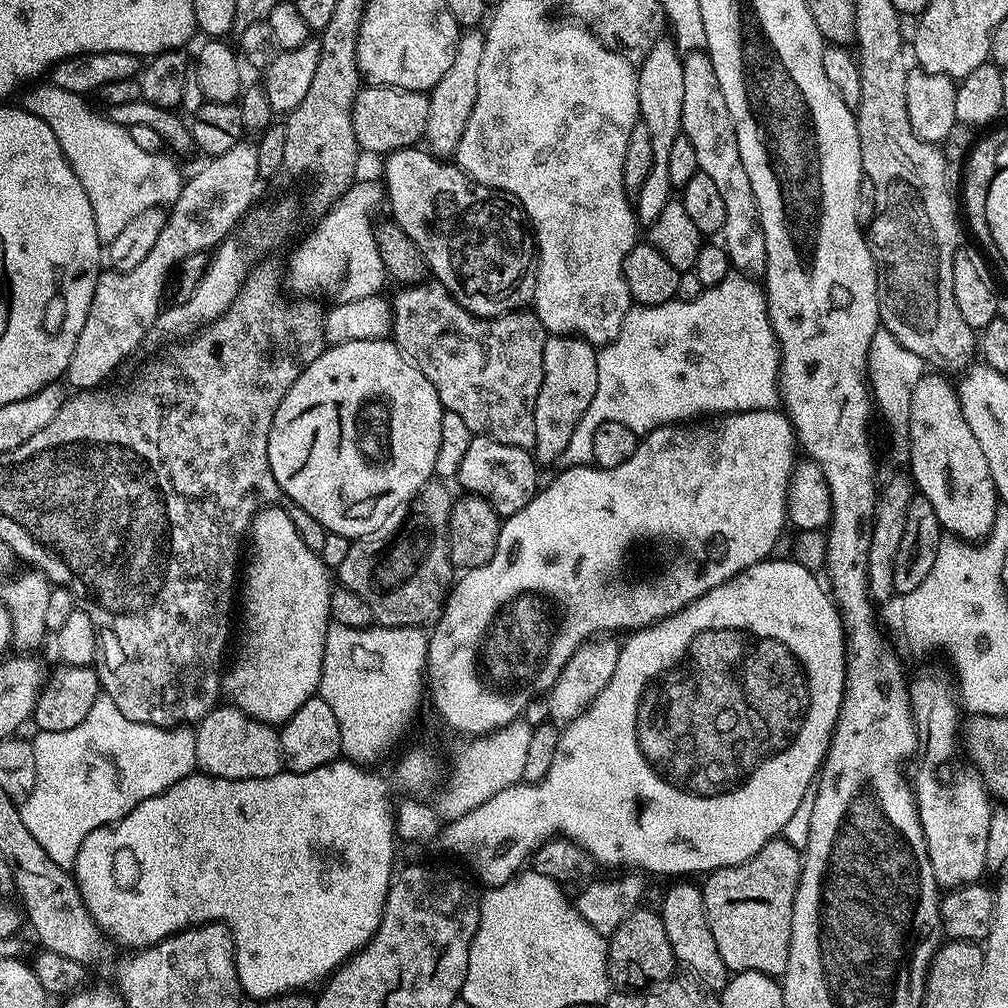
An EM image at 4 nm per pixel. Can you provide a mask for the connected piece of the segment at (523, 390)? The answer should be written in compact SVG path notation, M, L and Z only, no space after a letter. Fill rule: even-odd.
M435 278L429 279L427 282L419 282L401 287L399 291L400 293L394 298L391 297L390 300L392 314L391 339L403 356L426 377L430 382L430 386L434 386L441 406L447 411L460 415L462 422L466 422L466 426L470 426L470 430L475 435L488 436L491 440L497 440L506 446L518 446L519 448L529 450L535 449L534 406L538 402L538 390L542 390L542 378L544 377L542 354L544 353L544 347L549 337L549 333L542 326L542 322L537 318L535 311L517 310L514 312L506 312L503 316L494 316L491 318L474 316L471 312L467 312L467 310L450 295L446 290L446 286L442 286L440 281Z

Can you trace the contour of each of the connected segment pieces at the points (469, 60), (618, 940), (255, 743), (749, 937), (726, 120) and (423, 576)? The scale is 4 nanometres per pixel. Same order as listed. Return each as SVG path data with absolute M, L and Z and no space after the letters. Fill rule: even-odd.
M467 29L456 44L454 60L450 68L429 91L430 117L425 132L425 145L437 157L444 158L453 155L462 131L469 121L470 111L477 100L478 69L482 64L482 52L485 49L484 32L481 29Z
M632 911L607 937L607 941L608 979L617 989L647 990L673 979L678 968L676 955L670 946L670 938L666 938L666 926L662 926L655 911Z
M235 706L227 707L213 708L195 725L197 769L227 780L261 780L278 775L282 771L279 731Z
M777 838L762 846L762 850L758 850L758 854L754 854L746 862L707 873L705 880L708 881L702 884L706 918L710 934L714 934L718 954L722 954L722 962L726 962L729 973L761 972L773 978L783 977L790 958L794 898L800 885L801 867L802 852L783 838Z
M704 54L685 55L682 62L682 71L686 78L686 94L682 94L682 134L688 139L690 146L694 146L694 154L698 154L700 171L710 177L714 186L718 186L718 194L722 194L722 203L726 205L722 247L728 253L731 267L739 275L749 278L763 277L768 263L760 211L756 205L754 190L750 186L750 178L746 178L746 166L742 166L738 134L734 130L730 110L726 110L726 98L722 98L714 66Z
M439 478L427 480L407 505L408 517L400 528L400 533L392 540L392 545L377 560L364 564L363 543L349 543L346 550L346 562L340 567L339 583L354 594L358 594L370 606L373 621L381 628L419 628L435 621L439 617L444 601L454 583L454 565L450 558L450 514L454 495L449 485Z

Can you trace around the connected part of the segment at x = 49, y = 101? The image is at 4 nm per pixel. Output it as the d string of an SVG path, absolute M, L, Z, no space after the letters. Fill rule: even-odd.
M36 82L25 87L28 89L21 94L19 103L25 112L42 118L46 126L54 130L54 138L58 138L58 146L62 146L64 157L74 170L78 182L82 182L82 190L86 190L86 198L90 198L90 206L94 210L94 230L98 230L101 245L107 246L116 237L118 230L122 230L122 226L126 226L126 222L142 210L159 209L164 206L162 204L171 206L175 203L186 180L184 176L180 177L180 168L170 157L163 156L163 151L160 150L154 152L141 150L134 143L134 138L130 138L126 128L115 125L99 113L98 115L92 113L84 102L83 95L62 90L51 82L40 83L44 82Z

